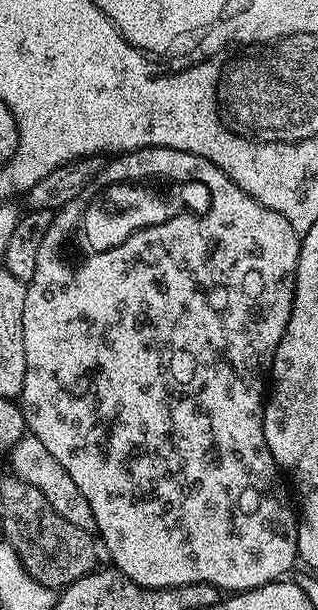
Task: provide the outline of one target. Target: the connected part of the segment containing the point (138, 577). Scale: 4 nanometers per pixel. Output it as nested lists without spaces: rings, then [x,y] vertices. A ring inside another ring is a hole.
[[[162,146],[130,150],[106,161],[101,171],[93,178],[93,182],[99,182],[107,178],[105,174],[115,172],[131,176],[147,174],[147,178],[155,178],[155,184],[167,184],[175,188],[183,184],[191,186],[195,176],[197,178],[203,176],[203,182],[209,184],[213,192],[213,204],[209,206],[205,218],[199,220],[179,218],[169,224],[157,222],[145,228],[135,228],[123,240],[111,244],[109,248],[94,248],[91,240],[87,240],[85,232],[87,222],[81,224],[81,218],[75,220],[77,210],[75,204],[93,204],[87,192],[79,192],[75,200],[71,200],[54,213],[51,228],[47,228],[47,236],[43,236],[43,244],[39,244],[35,276],[25,287],[23,352],[27,352],[27,372],[19,399],[25,417],[25,429],[45,445],[47,452],[51,452],[51,456],[55,456],[55,460],[59,460],[63,468],[67,468],[67,476],[71,476],[79,492],[87,496],[87,504],[91,504],[91,512],[97,525],[96,533],[99,535],[104,553],[106,550],[115,569],[135,584],[152,590],[187,584],[211,584],[221,592],[240,592],[254,590],[268,582],[284,579],[288,575],[285,573],[299,562],[297,557],[299,514],[295,509],[290,487],[279,473],[275,456],[271,456],[271,448],[267,448],[267,436],[263,436],[263,416],[264,401],[267,397],[267,375],[273,365],[275,348],[279,348],[279,340],[283,340],[285,335],[287,320],[291,320],[301,238],[295,232],[295,228],[291,228],[291,224],[283,220],[279,211],[267,208],[251,196],[247,196],[247,192],[243,192],[239,184],[235,184],[218,166],[203,156]],[[72,238],[77,244],[83,244],[83,252],[86,254],[86,258],[78,266],[72,266],[65,255],[65,242],[71,241]]]

